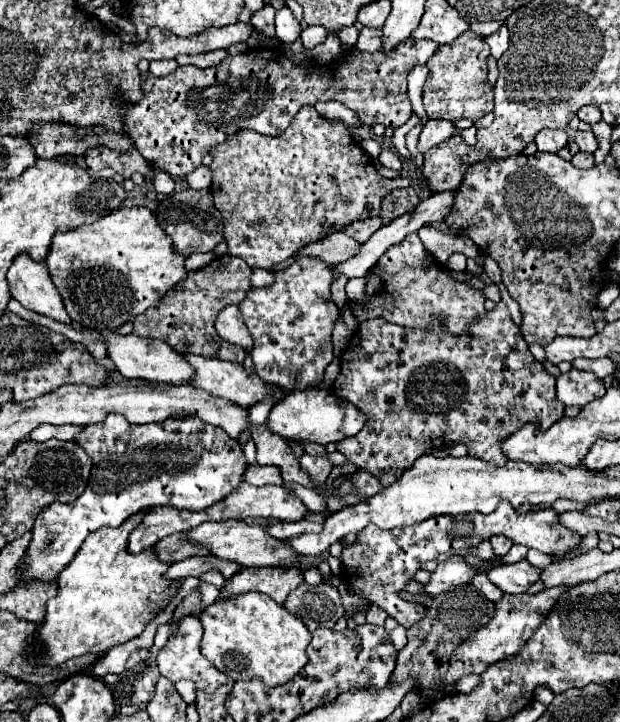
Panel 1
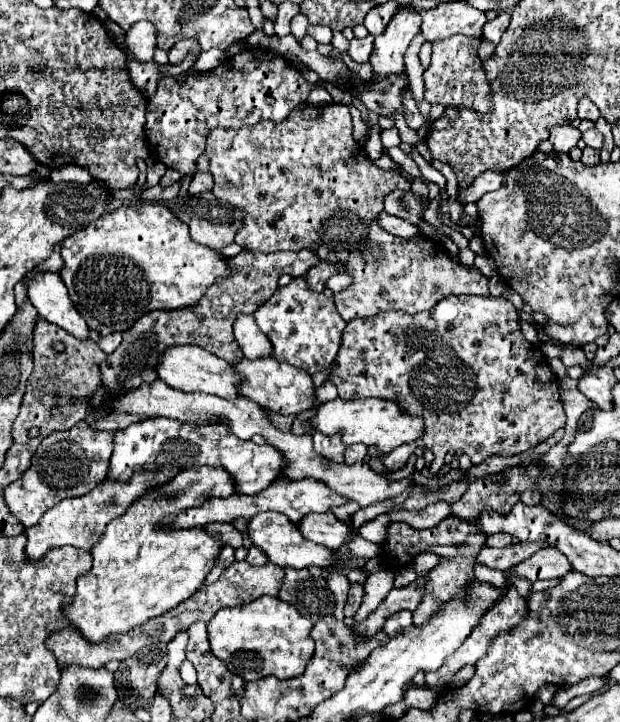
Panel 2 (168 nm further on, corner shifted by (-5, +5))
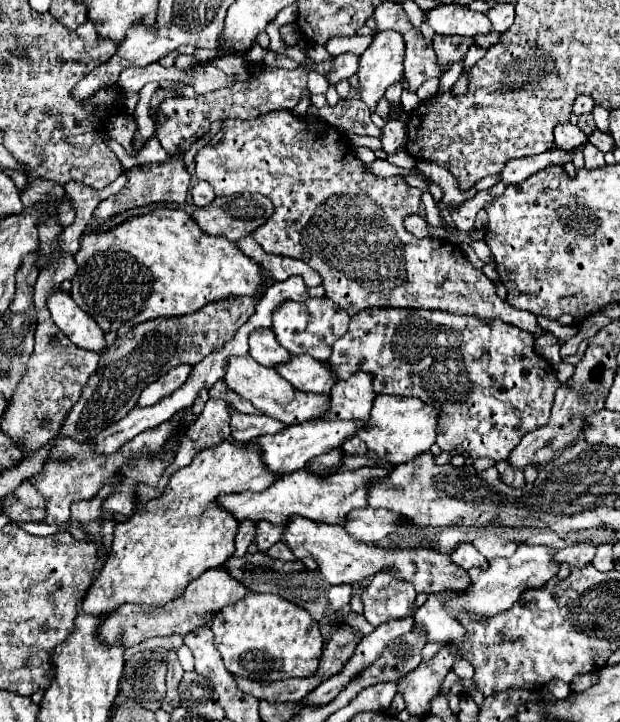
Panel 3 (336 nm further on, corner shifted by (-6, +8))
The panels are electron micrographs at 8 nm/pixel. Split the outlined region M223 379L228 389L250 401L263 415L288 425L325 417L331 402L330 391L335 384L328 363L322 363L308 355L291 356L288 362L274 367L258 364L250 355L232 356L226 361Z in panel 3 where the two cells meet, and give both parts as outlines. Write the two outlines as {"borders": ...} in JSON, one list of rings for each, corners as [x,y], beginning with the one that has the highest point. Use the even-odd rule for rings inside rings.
{"borders":[[[[250,355],[232,356],[226,361],[224,383],[240,398],[250,401],[254,407],[274,420],[288,425],[302,424],[315,417],[323,418],[329,411],[330,397],[327,394],[300,392],[279,376],[274,367],[258,364]]],[[[308,355],[291,356],[290,360],[274,366],[279,376],[300,392],[330,395],[335,377],[328,367]]]]}

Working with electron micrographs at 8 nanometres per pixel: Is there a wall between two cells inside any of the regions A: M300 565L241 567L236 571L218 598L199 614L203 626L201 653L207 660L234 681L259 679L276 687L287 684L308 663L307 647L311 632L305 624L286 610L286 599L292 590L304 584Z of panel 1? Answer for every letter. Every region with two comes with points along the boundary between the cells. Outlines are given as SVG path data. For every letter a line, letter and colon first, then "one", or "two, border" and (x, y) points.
A: two, border (216, 599), (224, 599), (237, 593), (252, 590), (260, 591), (282, 605)

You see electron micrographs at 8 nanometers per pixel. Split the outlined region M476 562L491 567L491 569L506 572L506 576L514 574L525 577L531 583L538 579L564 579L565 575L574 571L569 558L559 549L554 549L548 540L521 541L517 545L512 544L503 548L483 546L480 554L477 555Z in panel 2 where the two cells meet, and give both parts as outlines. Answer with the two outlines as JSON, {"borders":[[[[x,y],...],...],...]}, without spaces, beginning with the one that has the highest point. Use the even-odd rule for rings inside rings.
{"borders":[[[[527,540],[503,548],[483,546],[480,554],[477,555],[476,562],[491,567],[491,569],[506,572],[545,548],[553,548],[552,543],[548,543],[548,540]]],[[[545,548],[529,559],[525,559],[512,570],[506,570],[506,576],[512,574],[525,577],[531,583],[538,579],[564,579],[565,575],[574,571],[569,558],[562,551],[554,548]]]]}

